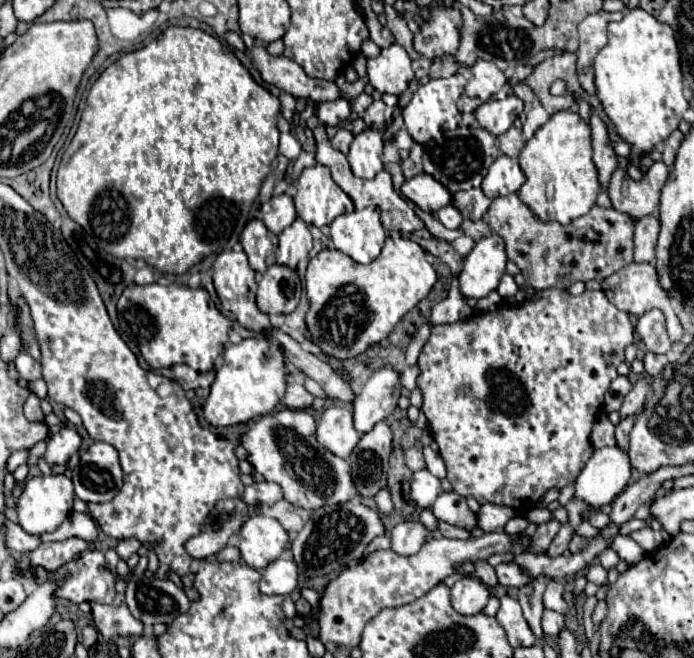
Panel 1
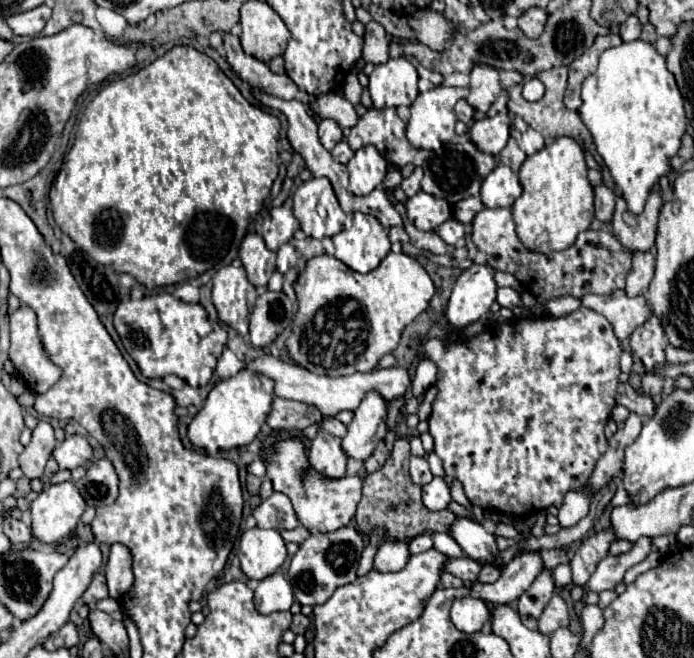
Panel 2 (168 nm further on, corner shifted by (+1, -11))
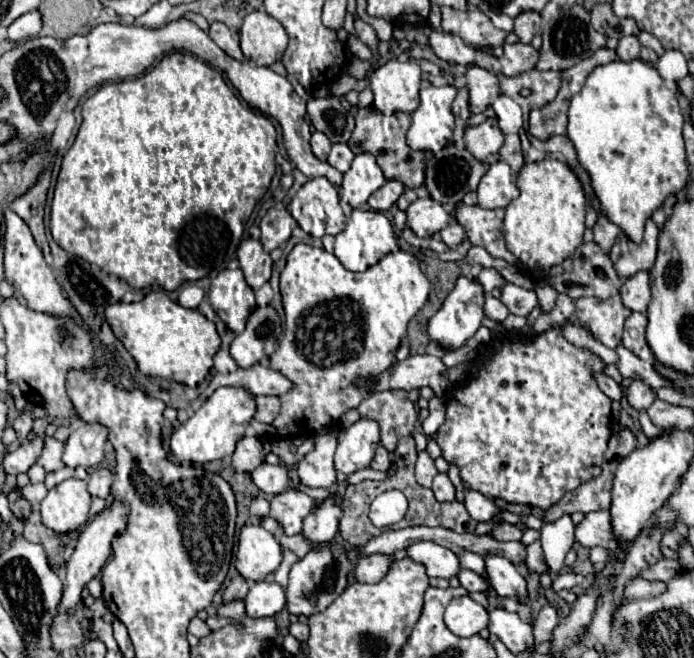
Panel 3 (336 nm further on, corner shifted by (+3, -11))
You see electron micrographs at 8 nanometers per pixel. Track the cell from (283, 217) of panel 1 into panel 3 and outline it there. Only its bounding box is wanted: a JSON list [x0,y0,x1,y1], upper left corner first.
[261,206,297,252]

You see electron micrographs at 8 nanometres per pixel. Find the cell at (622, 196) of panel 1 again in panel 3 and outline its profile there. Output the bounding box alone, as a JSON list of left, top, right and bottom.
[609,218,659,280]

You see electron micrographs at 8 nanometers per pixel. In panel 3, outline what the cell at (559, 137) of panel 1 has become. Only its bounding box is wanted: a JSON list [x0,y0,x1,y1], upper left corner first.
[505,158,587,268]

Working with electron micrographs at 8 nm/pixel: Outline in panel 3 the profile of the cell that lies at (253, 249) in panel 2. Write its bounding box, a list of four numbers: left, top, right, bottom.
[237,238,273,290]

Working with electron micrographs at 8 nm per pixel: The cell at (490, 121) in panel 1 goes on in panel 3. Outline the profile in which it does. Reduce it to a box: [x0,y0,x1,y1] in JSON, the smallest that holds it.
[465,118,503,162]

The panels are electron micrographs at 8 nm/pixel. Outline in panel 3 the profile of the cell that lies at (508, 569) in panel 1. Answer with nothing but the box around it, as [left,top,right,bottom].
[459,570,489,592]

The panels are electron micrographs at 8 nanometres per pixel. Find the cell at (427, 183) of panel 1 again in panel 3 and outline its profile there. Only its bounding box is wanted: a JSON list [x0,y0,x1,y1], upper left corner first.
[407,196,451,236]

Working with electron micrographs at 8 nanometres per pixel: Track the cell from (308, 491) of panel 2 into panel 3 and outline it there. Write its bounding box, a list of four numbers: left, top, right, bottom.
[303,496,341,544]

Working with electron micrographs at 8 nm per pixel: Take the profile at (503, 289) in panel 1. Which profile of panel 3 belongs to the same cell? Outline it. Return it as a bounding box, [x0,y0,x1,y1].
[501,284,537,316]

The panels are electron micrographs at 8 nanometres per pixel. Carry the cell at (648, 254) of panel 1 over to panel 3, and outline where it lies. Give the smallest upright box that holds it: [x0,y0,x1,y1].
[621,272,651,312]

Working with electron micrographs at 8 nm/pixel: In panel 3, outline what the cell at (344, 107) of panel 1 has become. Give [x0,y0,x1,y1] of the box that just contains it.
[311,132,331,160]

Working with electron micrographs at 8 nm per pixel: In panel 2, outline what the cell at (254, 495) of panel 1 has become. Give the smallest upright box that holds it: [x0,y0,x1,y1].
[253,492,299,530]

